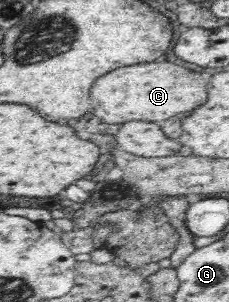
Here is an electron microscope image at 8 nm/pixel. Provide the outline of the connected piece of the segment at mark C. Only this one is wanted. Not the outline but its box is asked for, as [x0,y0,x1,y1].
[90,61,208,125]

